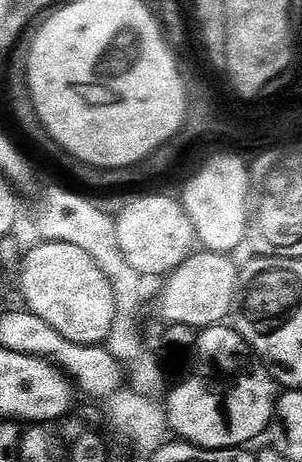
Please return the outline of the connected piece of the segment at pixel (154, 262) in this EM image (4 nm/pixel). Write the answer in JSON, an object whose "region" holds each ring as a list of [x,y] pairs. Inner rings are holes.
{"region":[[[145,194],[134,202],[126,201],[116,219],[119,249],[123,251],[127,264],[131,264],[131,268],[146,280],[161,280],[172,274],[195,253],[198,245],[197,233],[184,205],[165,194]]]}

